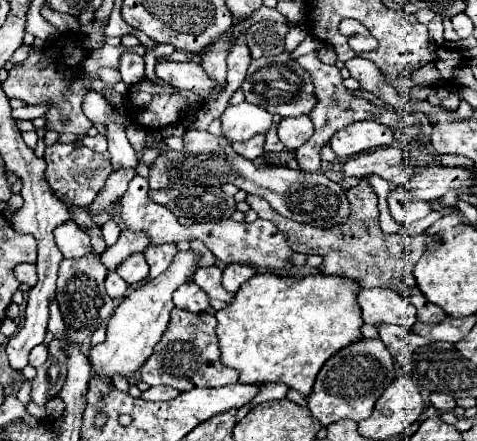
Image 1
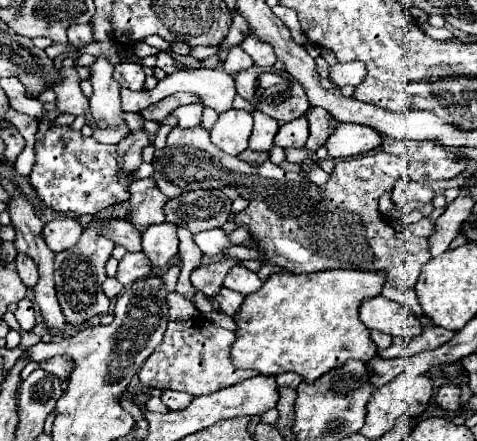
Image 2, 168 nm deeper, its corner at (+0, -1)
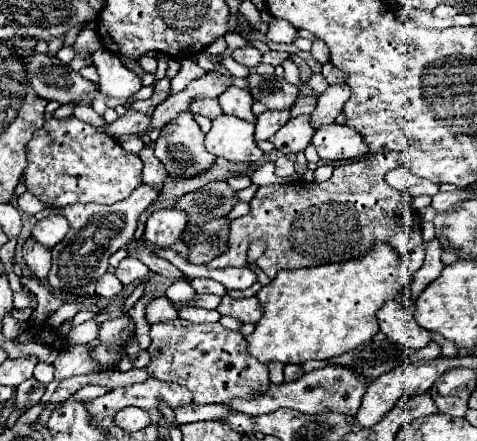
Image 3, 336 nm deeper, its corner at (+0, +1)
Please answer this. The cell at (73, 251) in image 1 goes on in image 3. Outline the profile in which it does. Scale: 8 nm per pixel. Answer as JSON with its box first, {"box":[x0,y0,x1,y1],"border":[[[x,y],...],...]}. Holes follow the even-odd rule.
{"box":[33,216,71,248],"border":[[[47,216],[43,220],[37,222],[37,226],[33,228],[33,238],[37,242],[41,242],[45,248],[53,248],[55,244],[59,244],[65,234],[71,230],[67,218],[63,216]]]}

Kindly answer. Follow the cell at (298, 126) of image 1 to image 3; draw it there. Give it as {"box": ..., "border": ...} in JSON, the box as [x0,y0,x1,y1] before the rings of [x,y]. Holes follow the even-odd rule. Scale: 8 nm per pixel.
{"box":[269,114,315,154],"border":[[[303,114],[303,116],[291,118],[283,128],[279,128],[275,136],[271,136],[269,142],[273,142],[275,148],[281,150],[283,154],[297,154],[309,146],[313,134],[315,130],[309,124],[309,116]]]}

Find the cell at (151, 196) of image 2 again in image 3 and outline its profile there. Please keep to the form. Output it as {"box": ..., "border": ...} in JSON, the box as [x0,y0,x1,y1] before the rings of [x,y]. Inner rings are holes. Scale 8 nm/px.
{"box":[139,142,167,194],"border":[[[151,142],[151,146],[147,146],[147,148],[141,150],[139,158],[141,158],[143,164],[145,164],[145,166],[143,166],[143,182],[145,182],[147,186],[155,188],[157,194],[161,194],[163,184],[165,184],[165,180],[167,180],[167,170],[163,170],[163,164],[153,156],[153,142]]]}

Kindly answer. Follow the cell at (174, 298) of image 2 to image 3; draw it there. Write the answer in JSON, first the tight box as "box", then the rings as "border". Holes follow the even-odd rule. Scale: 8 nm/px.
{"box":[145,296,179,324],"border":[[[159,296],[145,308],[145,318],[149,324],[157,324],[157,322],[167,322],[167,320],[177,320],[179,314],[167,296]]]}

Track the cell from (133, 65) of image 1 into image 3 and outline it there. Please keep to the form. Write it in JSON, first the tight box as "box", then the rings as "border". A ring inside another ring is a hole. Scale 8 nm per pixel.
{"box":[92,48,143,98],"border":[[[101,48],[92,55],[93,64],[99,74],[99,88],[111,98],[131,98],[137,94],[143,84],[141,78],[121,64],[117,54],[111,54],[107,48]]]}

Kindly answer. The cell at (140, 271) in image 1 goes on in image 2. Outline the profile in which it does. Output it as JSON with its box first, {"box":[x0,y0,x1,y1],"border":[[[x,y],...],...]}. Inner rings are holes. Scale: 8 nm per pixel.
{"box":[115,252,151,286],"border":[[[127,252],[119,262],[115,278],[123,286],[131,286],[131,282],[137,282],[139,278],[145,278],[149,274],[151,274],[151,262],[147,260],[147,256],[143,256],[141,252]]]}

